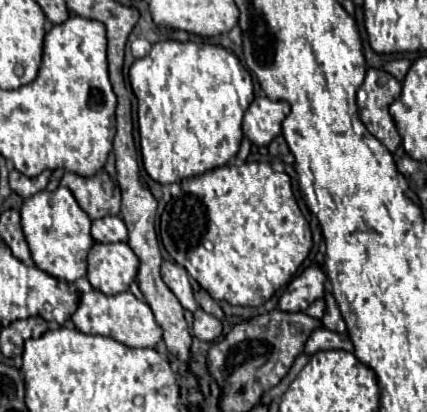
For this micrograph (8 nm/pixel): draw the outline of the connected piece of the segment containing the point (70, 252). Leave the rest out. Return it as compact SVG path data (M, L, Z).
M58 186L54 192L42 190L30 196L24 200L20 216L28 248L38 270L66 282L74 282L86 276L86 256L94 244L90 236L90 218L78 206L68 188Z

